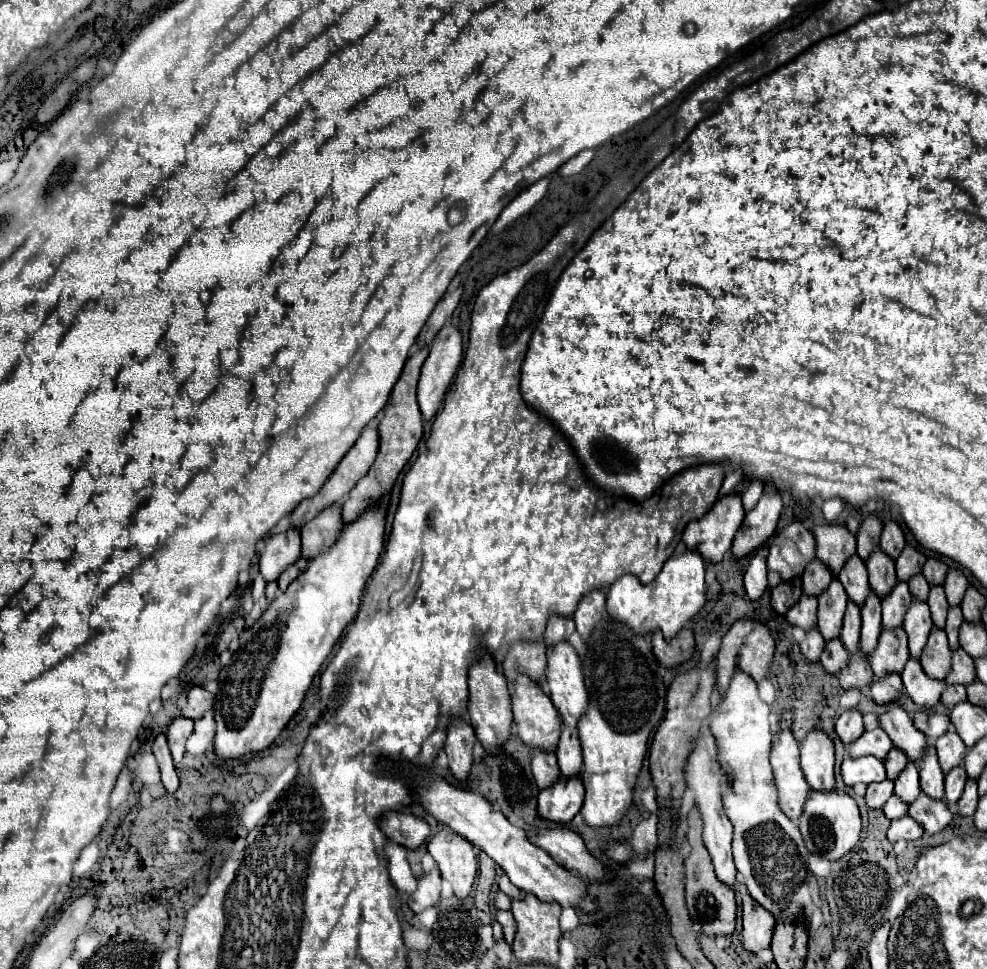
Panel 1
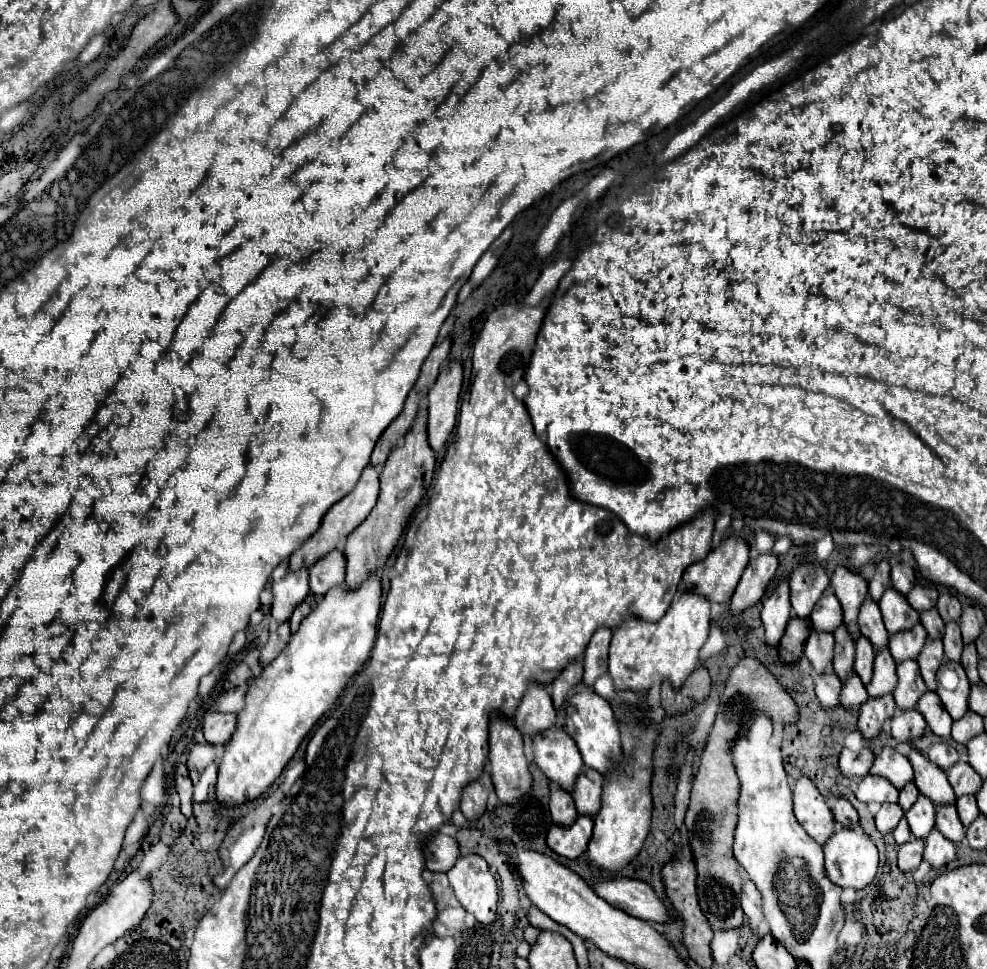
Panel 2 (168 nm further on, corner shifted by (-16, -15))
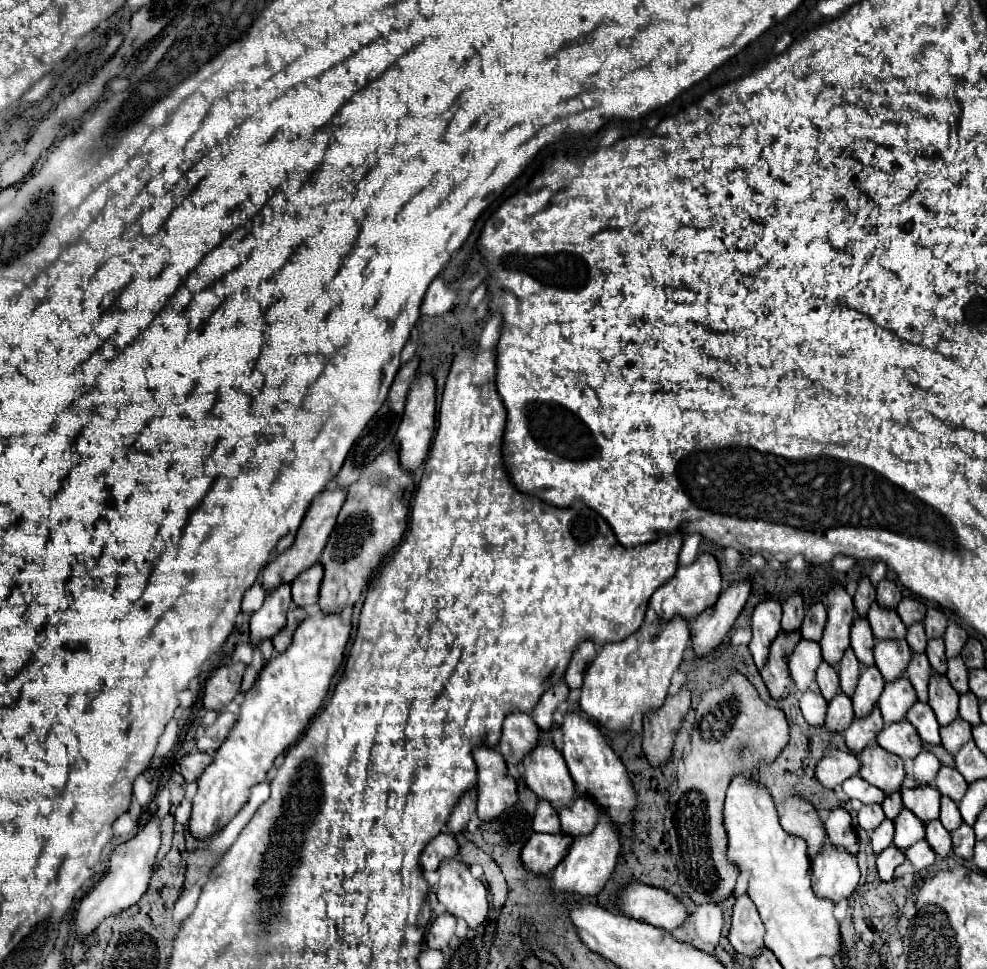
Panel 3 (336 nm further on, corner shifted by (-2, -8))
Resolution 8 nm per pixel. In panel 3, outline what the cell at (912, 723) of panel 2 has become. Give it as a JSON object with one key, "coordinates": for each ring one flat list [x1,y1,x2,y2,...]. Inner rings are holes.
{"coordinates":[[908,720,886,724,884,730,876,738,878,746,884,750,900,756,900,758,916,758,922,752,922,740,914,732,912,724]]}

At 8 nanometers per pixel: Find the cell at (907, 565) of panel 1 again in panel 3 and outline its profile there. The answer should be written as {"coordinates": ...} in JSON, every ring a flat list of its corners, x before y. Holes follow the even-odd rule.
{"coordinates":[[904,598,898,604,896,612,902,618,902,622,906,626,910,626,910,624,916,624,916,622,924,620,924,616,926,616,926,604,922,600,918,600,918,598]]}

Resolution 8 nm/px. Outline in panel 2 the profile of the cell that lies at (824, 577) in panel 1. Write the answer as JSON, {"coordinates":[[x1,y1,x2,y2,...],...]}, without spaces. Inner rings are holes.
{"coordinates":[[824,595,816,603,816,607,810,615,810,621,812,621,814,631,834,631,836,623,842,623,842,605,840,605,840,601,834,595]]}

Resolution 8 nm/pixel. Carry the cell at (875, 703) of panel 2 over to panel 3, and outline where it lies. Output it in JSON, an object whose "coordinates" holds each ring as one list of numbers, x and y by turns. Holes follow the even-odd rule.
{"coordinates":[[878,706,872,710,870,716,866,718,854,718,854,722,850,724,850,728,844,732,844,740,846,740,846,746,858,754,860,750,864,750,872,738,878,736,878,732,882,732,884,728,884,720,880,716,880,710]]}

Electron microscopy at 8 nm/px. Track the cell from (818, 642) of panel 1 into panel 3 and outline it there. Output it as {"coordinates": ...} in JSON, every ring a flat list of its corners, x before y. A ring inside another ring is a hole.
{"coordinates":[[818,690,814,692,804,692,800,696,800,710,804,714,804,720,810,726,824,726,824,718,826,718,826,702,822,700,822,694]]}

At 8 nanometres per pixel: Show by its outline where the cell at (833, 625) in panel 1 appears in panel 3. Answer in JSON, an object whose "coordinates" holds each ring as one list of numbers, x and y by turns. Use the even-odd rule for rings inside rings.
{"coordinates":[[822,662,822,664,820,664,820,668,818,668,818,676,816,676,816,682,818,682,820,694,824,696,824,700,826,700,826,702,830,702,830,700,836,696,838,688,840,688,836,670,834,670,832,666,828,666,826,662]]}

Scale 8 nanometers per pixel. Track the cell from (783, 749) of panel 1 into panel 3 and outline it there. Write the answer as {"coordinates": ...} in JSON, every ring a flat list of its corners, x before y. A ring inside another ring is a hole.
{"coordinates":[[794,798,786,800,784,812,780,816,780,824,788,834,806,840,810,858,814,858,824,848,824,840,826,840,824,824,820,822,814,808,806,804,806,800,794,800]]}

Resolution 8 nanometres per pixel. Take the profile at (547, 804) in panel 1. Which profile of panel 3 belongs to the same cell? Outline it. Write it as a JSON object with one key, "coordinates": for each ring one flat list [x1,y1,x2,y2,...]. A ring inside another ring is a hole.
{"coordinates":[[532,834,522,848,522,864,536,876,548,874,566,858,572,842,572,836,566,834]]}

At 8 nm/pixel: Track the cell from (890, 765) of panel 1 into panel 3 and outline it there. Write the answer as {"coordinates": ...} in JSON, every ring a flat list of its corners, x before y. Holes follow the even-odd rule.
{"coordinates":[[894,792,894,794,886,796,886,800,882,802,882,810,884,810,884,816,888,820,896,820,896,816,902,810,902,796,900,796,900,792]]}

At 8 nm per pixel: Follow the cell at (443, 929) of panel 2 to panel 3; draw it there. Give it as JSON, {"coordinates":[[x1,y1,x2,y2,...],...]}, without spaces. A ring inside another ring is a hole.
{"coordinates":[[450,914,438,916,432,922,432,926,428,930,428,936,426,936,428,948,432,948,432,950,444,950,450,944,450,940,454,936,454,930,456,930,456,918,454,916,450,916]]}

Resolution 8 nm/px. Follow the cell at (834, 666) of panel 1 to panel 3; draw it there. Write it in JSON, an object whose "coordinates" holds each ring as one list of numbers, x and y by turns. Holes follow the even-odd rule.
{"coordinates":[[838,692,838,696,834,696,834,700,828,704,828,714,826,714,826,728,828,732,836,734,836,732,844,732,854,720,854,712,852,712,852,700,848,696,844,696,842,692]]}

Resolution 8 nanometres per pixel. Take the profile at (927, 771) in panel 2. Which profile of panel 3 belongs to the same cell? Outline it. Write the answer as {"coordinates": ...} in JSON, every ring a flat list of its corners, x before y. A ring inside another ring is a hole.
{"coordinates":[[906,778,900,790,904,808,908,808,914,816,918,816,924,824,938,818,940,812,940,794,932,786,922,786,914,778]]}

